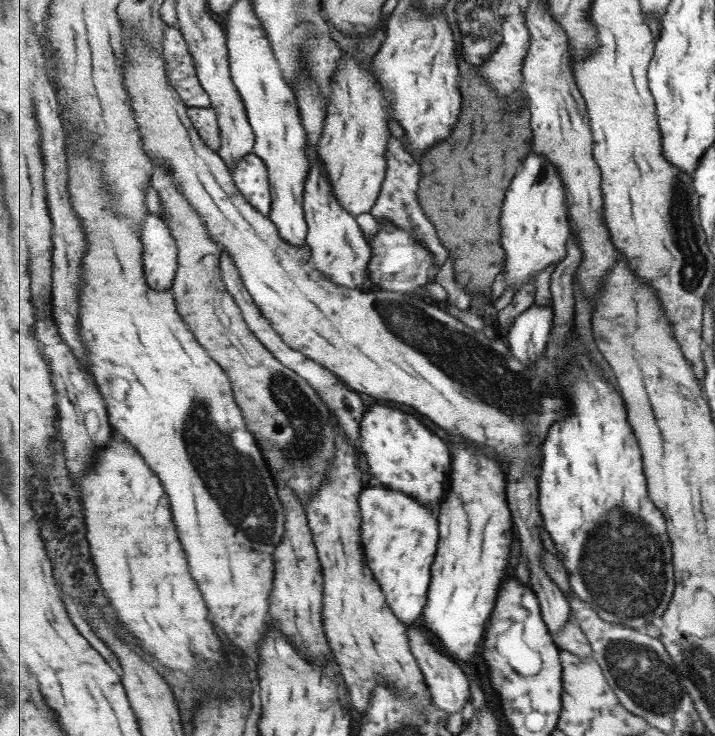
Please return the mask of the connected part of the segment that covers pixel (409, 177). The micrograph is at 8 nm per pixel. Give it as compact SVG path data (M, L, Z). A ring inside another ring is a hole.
M392 137L389 143L388 176L383 183L383 188L381 188L379 198L377 198L377 204L373 207L371 214L378 221L387 219L387 221L393 221L395 225L399 225L399 227L403 227L403 229L415 231L419 243L425 245L429 251L433 252L433 257L435 257L435 266L433 266L435 270L433 270L433 272L437 274L440 266L443 266L445 260L450 257L450 251L447 250L443 243L443 239L440 236L439 229L436 227L435 222L429 220L429 217L425 215L424 208L421 207L421 160L416 159L413 154L405 151L401 140Z

